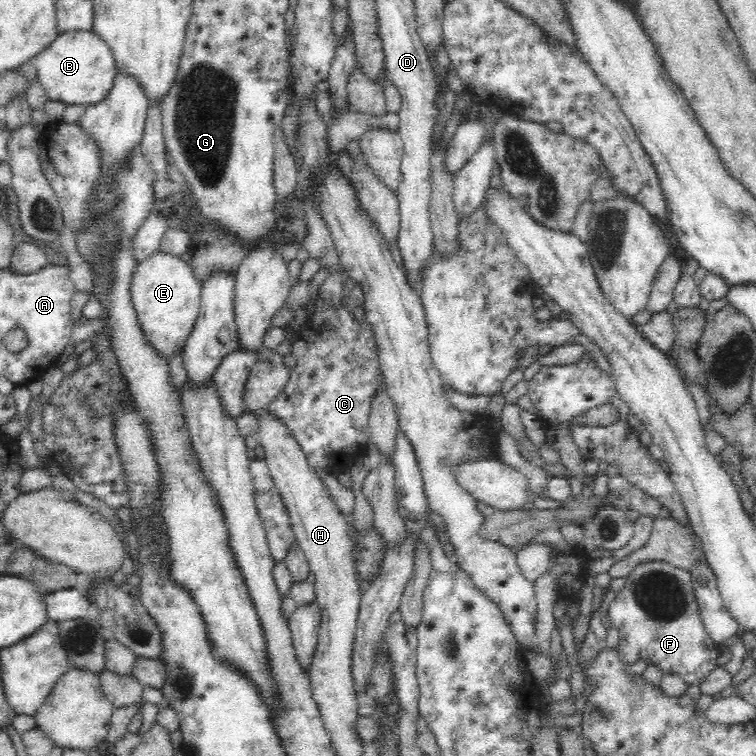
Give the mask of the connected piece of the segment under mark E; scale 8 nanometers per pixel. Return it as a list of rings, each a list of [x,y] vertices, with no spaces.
[[[159,250],[137,263],[129,291],[145,339],[159,356],[169,359],[176,350],[183,350],[201,304],[201,284],[188,262],[183,262],[177,254]]]

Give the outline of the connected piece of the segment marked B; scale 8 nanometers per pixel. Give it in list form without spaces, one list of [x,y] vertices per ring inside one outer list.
[[[68,31],[60,33],[34,58],[37,79],[47,98],[72,104],[96,104],[108,96],[118,73],[116,59],[102,37],[92,31]]]

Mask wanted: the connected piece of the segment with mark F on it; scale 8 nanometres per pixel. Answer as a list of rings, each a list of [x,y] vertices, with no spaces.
[[[648,560],[633,568],[625,579],[624,587],[617,592],[609,609],[612,627],[616,628],[620,635],[620,660],[628,664],[645,660],[649,665],[658,667],[663,674],[677,674],[686,685],[699,686],[708,672],[718,667],[718,648],[705,630],[691,573],[668,562]]]

